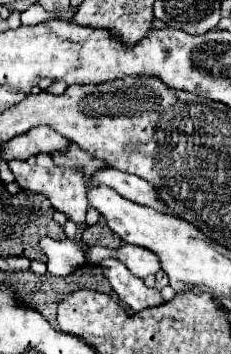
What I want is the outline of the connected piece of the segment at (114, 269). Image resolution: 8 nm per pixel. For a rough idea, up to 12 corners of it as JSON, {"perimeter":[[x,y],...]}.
{"perimeter":[[115,259],[101,263],[113,291],[133,311],[163,303],[155,287]]}

